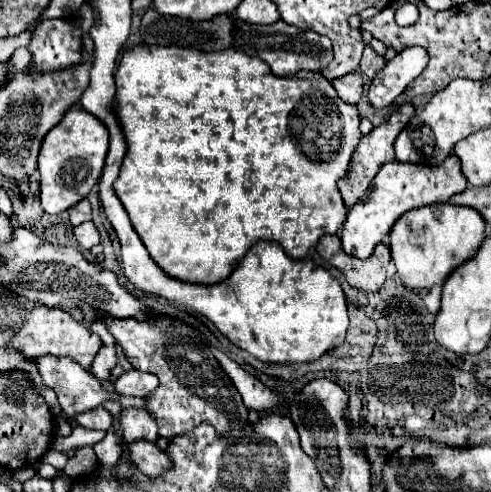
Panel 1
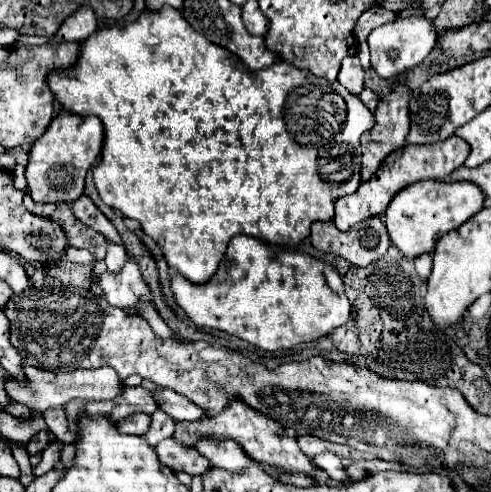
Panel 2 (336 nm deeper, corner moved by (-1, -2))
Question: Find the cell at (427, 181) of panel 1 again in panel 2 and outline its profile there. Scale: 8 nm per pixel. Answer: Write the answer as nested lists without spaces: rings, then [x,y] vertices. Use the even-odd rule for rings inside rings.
[[[451,136],[449,140],[443,140],[441,144],[427,144],[427,146],[407,144],[399,156],[387,158],[385,164],[381,164],[381,168],[377,170],[377,174],[371,180],[361,182],[361,186],[357,188],[355,194],[343,196],[335,202],[335,218],[333,218],[335,226],[341,232],[347,232],[357,222],[363,222],[371,216],[381,216],[399,190],[403,190],[409,184],[415,184],[419,180],[445,180],[455,168],[463,166],[467,156],[469,156],[469,144],[465,144],[465,140],[461,140],[457,136]]]

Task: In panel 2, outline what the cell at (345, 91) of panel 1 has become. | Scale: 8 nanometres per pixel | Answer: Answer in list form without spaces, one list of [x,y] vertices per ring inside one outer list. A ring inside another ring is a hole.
[[[347,56],[343,60],[343,66],[341,66],[341,72],[339,72],[339,78],[337,78],[351,94],[359,96],[361,90],[363,90],[363,68],[361,68],[361,62],[357,56]]]

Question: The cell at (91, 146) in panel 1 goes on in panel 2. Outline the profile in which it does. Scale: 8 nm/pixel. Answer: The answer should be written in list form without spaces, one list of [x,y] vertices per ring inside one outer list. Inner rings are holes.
[[[59,114],[51,120],[49,128],[29,152],[27,164],[27,184],[29,194],[35,202],[75,202],[85,188],[85,174],[101,154],[103,148],[103,122],[97,116],[77,116],[77,114]]]

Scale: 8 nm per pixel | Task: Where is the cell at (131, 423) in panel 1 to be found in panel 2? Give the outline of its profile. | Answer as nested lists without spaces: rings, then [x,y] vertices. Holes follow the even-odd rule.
[[[165,438],[155,446],[155,452],[161,460],[161,464],[165,464],[167,468],[175,470],[175,472],[187,472],[187,474],[205,474],[209,470],[209,464],[205,464],[205,460],[201,460],[201,456],[197,456],[197,452],[193,452],[193,448],[189,446],[181,446],[175,438]]]

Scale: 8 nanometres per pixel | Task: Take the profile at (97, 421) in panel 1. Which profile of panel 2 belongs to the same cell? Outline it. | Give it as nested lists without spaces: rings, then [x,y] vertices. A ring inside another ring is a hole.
[[[133,414],[133,416],[127,416],[123,420],[117,420],[117,430],[121,434],[139,434],[145,432],[145,428],[149,428],[149,414]]]

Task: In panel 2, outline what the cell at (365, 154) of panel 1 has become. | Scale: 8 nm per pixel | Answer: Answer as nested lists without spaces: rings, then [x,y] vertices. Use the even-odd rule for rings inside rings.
[[[397,86],[389,96],[385,96],[385,98],[381,98],[379,100],[379,106],[377,106],[377,110],[375,110],[375,126],[371,128],[371,130],[367,130],[363,136],[361,136],[361,148],[363,148],[363,164],[361,164],[361,180],[369,180],[379,168],[381,168],[381,164],[385,162],[385,158],[391,154],[391,152],[395,152],[395,150],[399,150],[399,148],[403,148],[407,142],[405,142],[405,138],[407,138],[407,134],[409,134],[409,88],[407,86]]]

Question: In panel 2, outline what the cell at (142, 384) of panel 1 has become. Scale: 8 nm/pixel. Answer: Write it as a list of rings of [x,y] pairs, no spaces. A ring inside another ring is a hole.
[[[157,388],[153,390],[153,400],[157,402],[157,406],[169,414],[173,420],[197,420],[201,418],[205,412],[193,404],[189,398],[185,398],[183,394],[177,394],[173,390],[167,390],[167,388]]]

